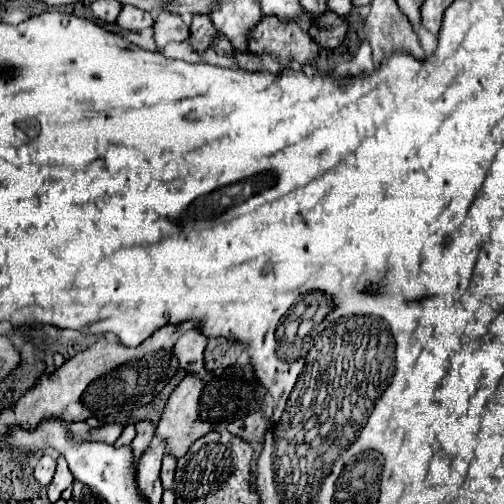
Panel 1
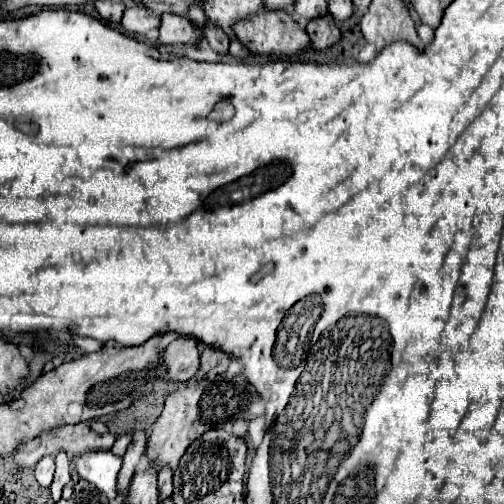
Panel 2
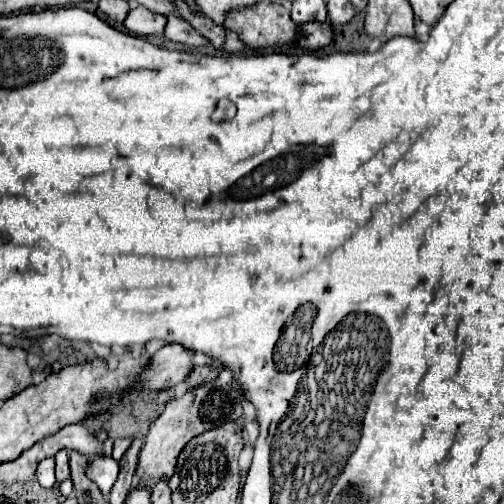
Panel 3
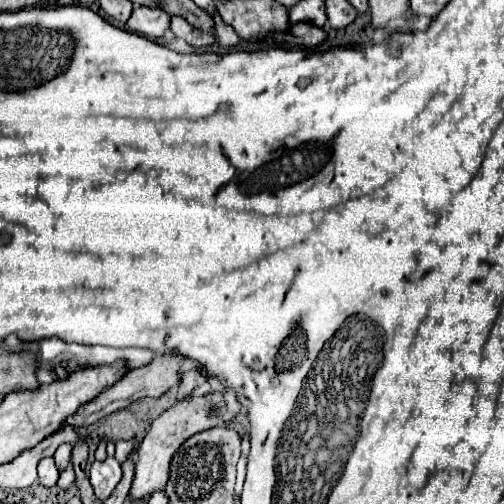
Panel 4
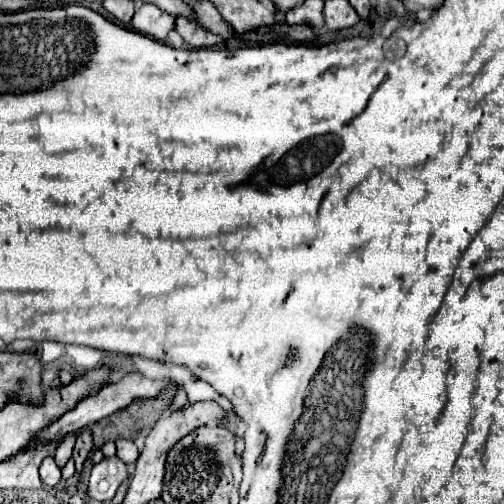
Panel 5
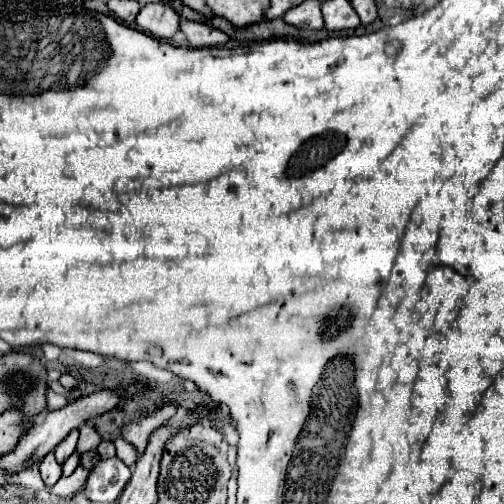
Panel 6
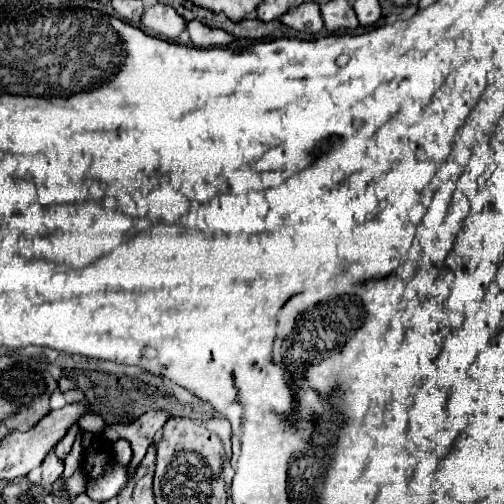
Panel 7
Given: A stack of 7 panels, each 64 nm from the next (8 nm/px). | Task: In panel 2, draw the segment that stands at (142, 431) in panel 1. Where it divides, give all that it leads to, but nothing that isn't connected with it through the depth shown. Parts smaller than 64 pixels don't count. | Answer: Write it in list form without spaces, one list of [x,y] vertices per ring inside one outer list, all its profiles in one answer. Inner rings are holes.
[[[136,430],[136,432],[134,432],[134,438],[132,438],[132,442],[130,442],[130,446],[128,446],[126,454],[124,454],[124,466],[122,466],[122,470],[120,470],[120,490],[122,490],[122,492],[128,490],[130,478],[132,478],[132,474],[134,474],[134,470],[140,466],[140,460],[142,460],[142,456],[144,456],[146,444],[148,444],[146,440],[148,440],[146,430],[144,430],[144,432],[142,432],[142,430]]]

